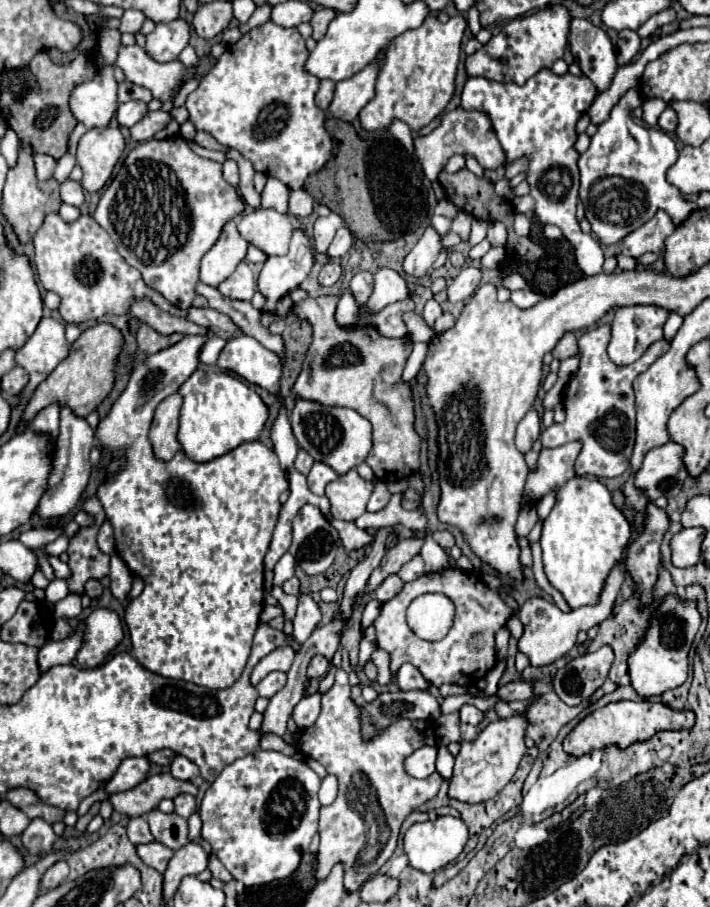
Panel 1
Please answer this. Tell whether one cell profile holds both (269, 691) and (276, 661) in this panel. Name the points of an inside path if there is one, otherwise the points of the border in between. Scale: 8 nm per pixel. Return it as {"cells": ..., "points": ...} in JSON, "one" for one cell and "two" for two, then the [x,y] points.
{"cells":"two","points":[[255,686],[272,671],[287,672]]}

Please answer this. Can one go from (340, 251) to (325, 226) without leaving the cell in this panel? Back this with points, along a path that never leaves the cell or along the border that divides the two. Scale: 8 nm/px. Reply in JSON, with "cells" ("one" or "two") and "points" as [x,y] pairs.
{"cells":"two","points":[[326,254],[338,229],[345,226]]}

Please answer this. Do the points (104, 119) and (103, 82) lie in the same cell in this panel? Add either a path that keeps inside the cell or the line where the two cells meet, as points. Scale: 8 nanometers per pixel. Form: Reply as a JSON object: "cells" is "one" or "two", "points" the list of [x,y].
{"cells":"one","points":[[101,100]]}

